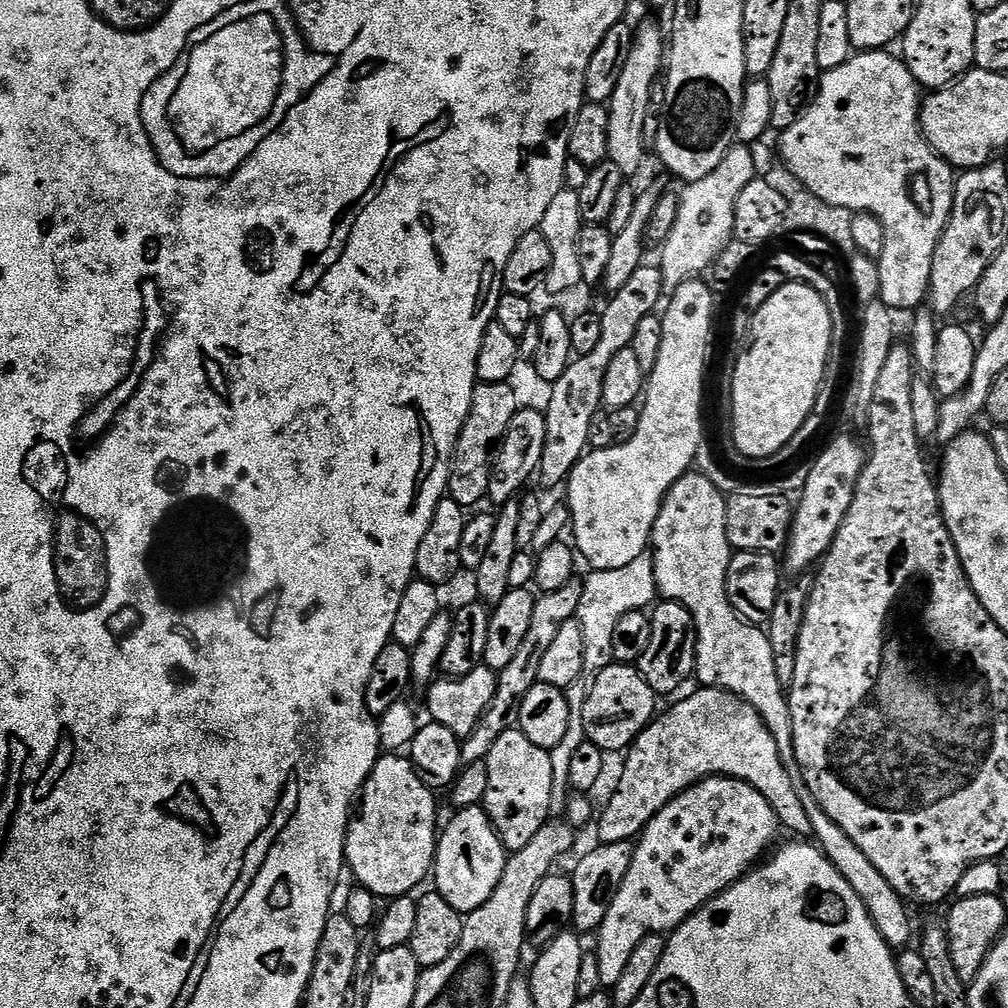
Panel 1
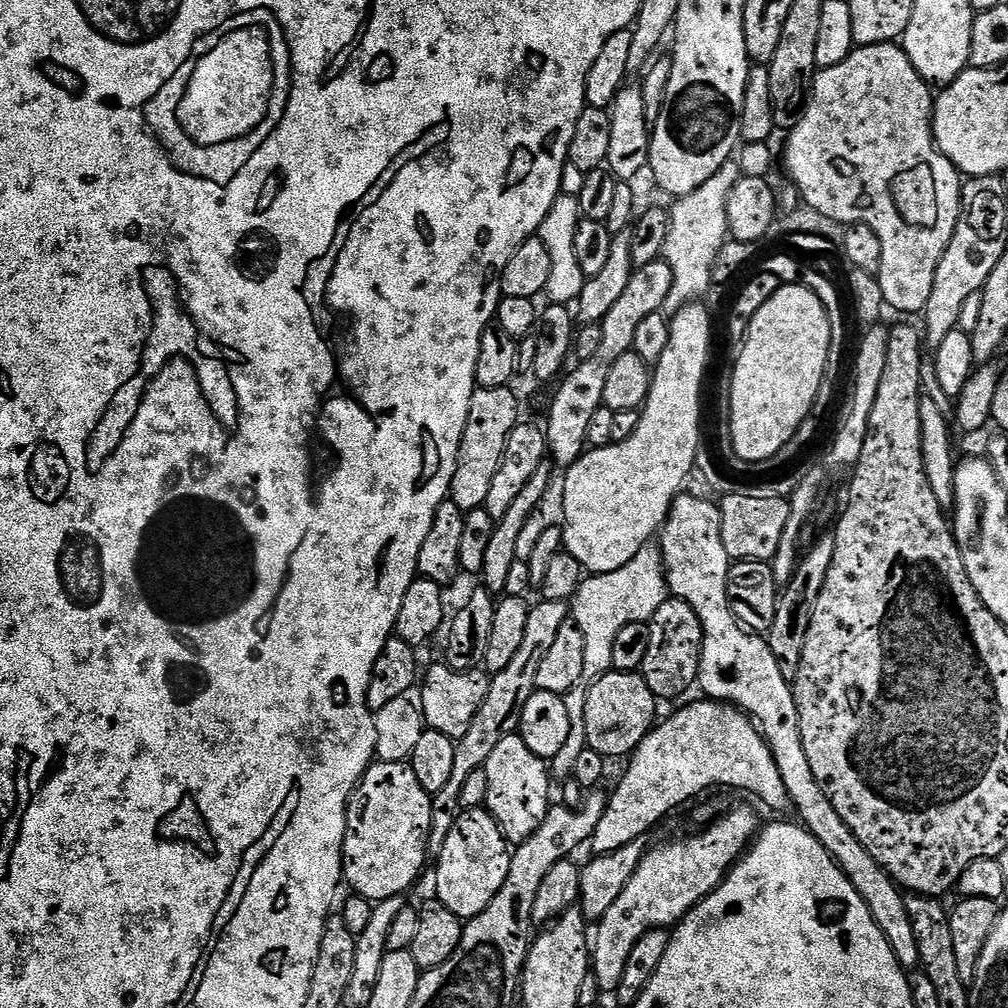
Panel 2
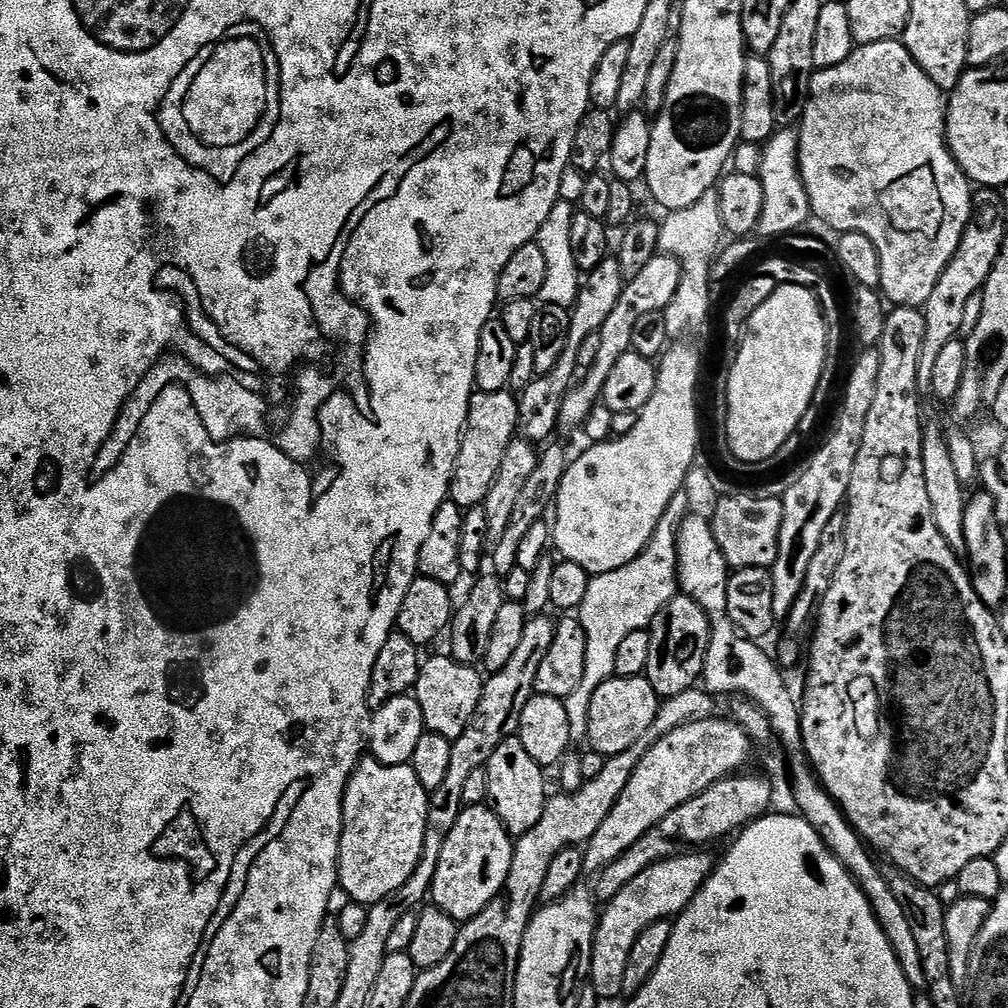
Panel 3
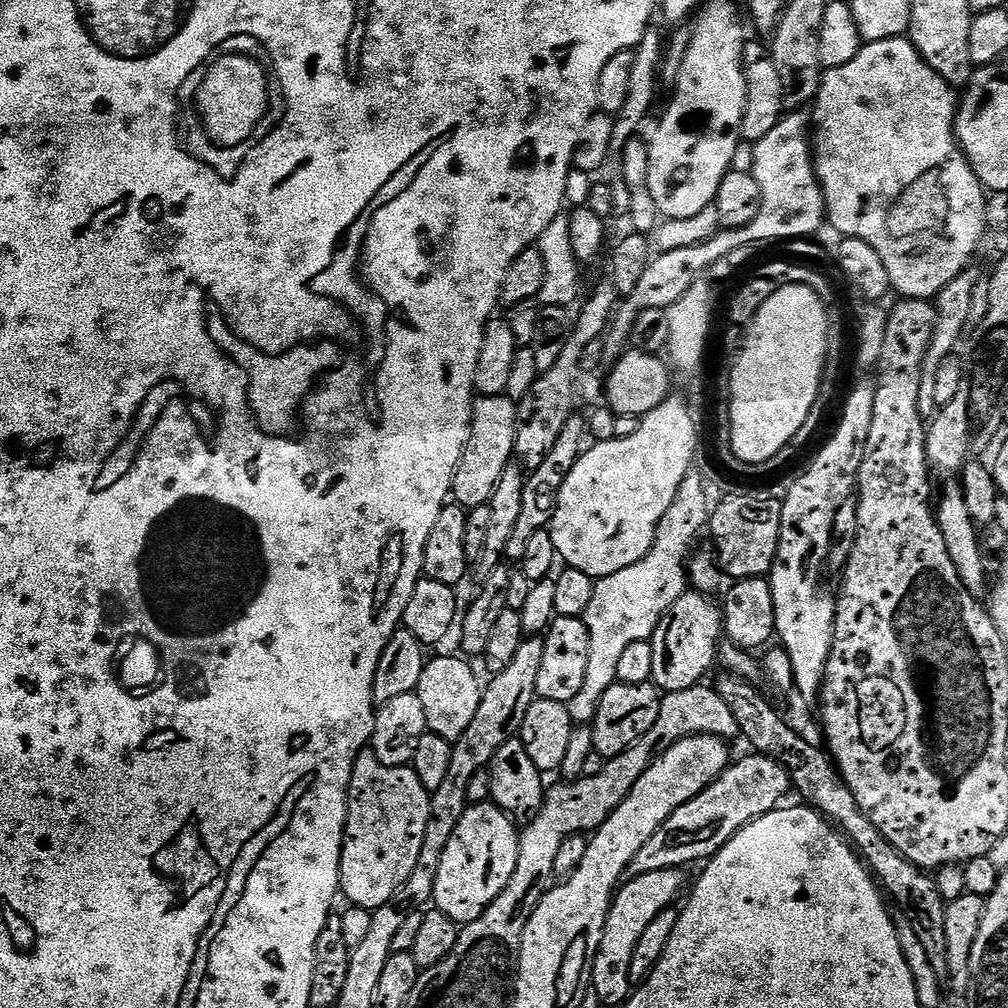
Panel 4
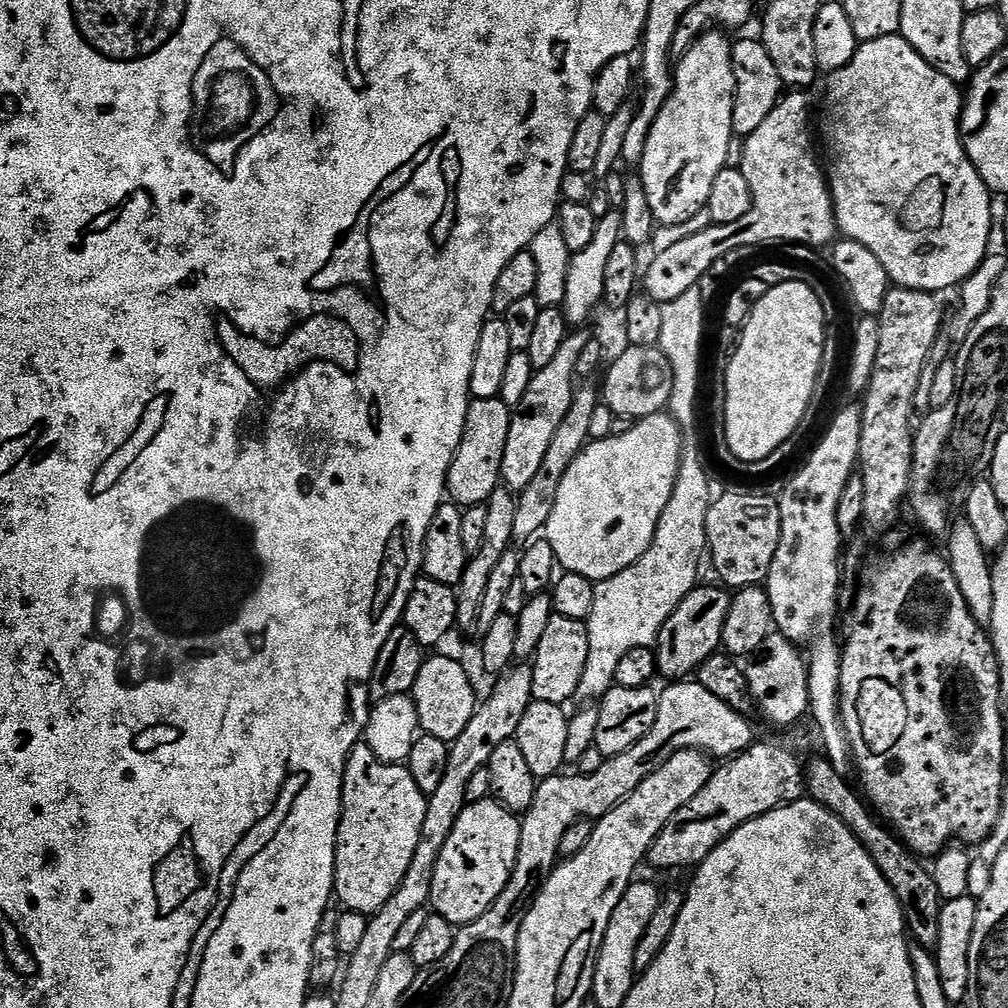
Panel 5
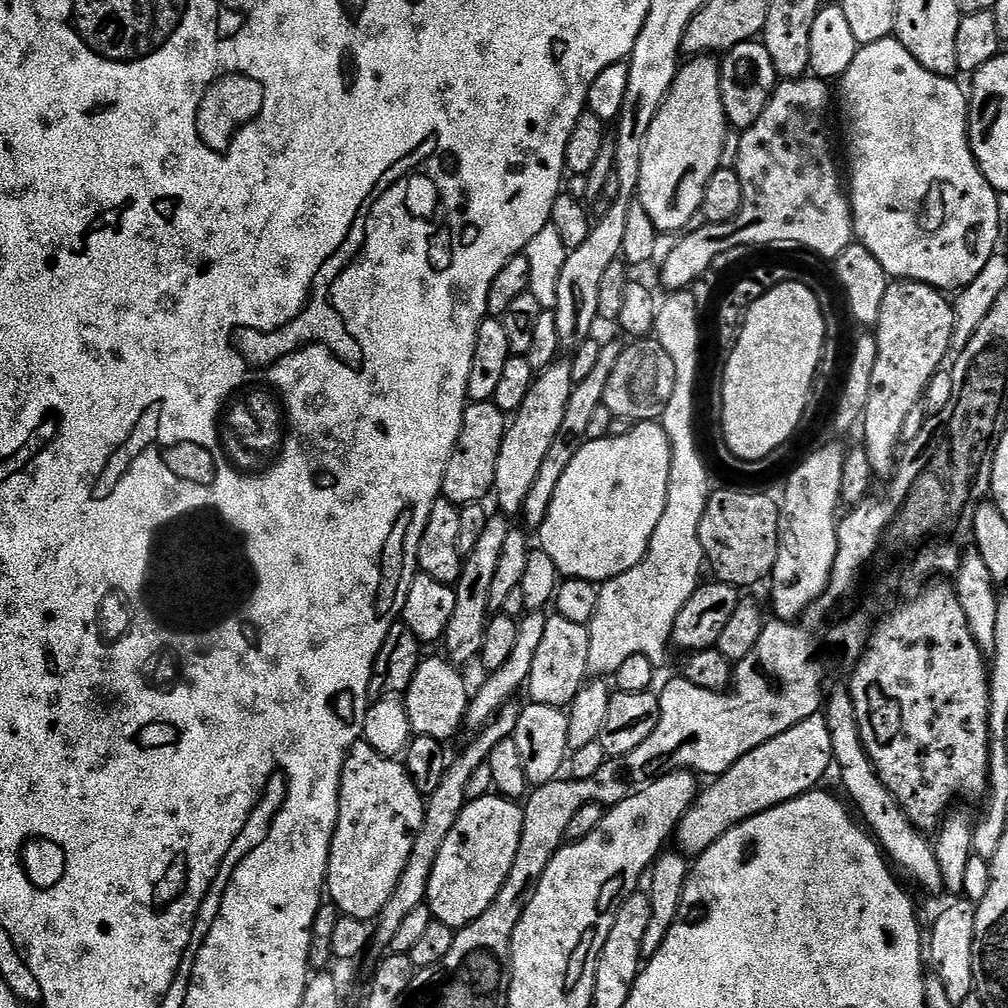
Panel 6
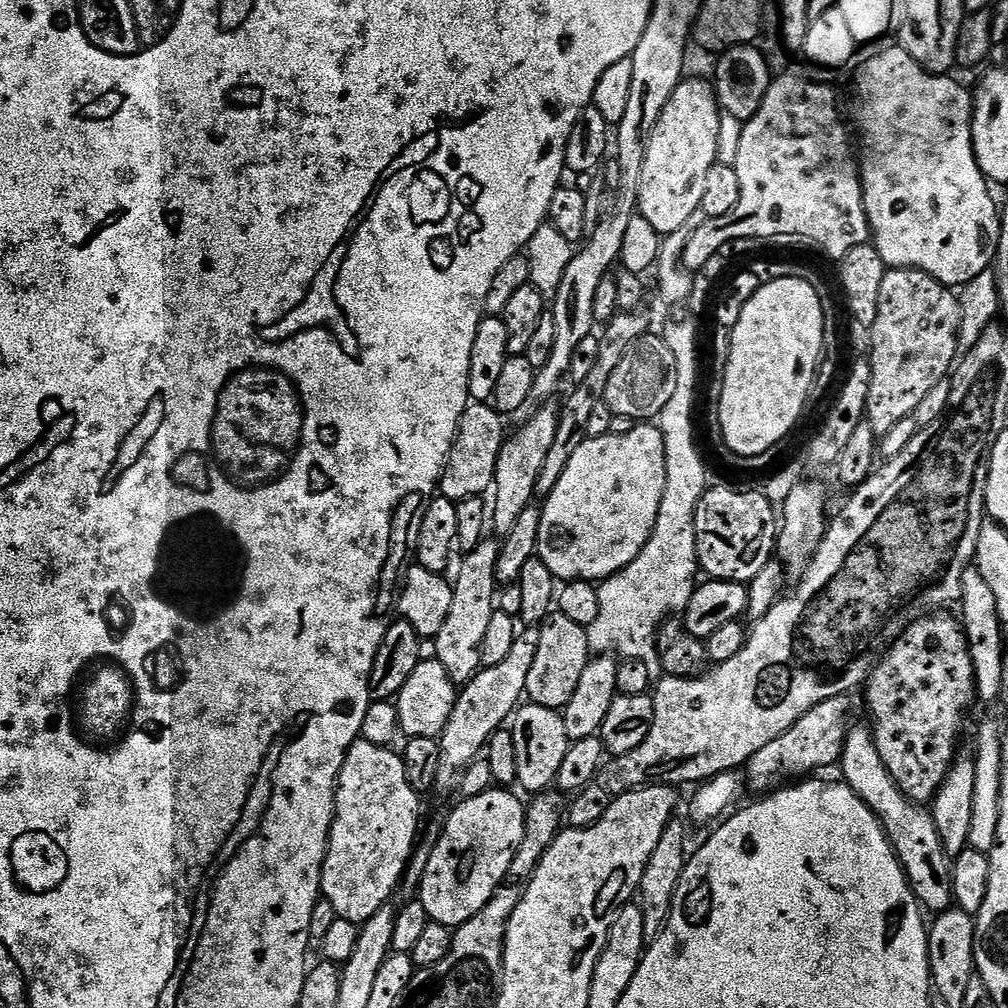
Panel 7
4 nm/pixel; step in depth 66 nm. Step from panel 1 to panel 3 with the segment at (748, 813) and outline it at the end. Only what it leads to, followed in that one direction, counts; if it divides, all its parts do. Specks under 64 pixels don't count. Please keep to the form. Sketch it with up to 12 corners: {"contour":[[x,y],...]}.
{"contour":[[704,850],[651,864],[599,913],[590,982],[624,992],[638,934],[707,882]]}

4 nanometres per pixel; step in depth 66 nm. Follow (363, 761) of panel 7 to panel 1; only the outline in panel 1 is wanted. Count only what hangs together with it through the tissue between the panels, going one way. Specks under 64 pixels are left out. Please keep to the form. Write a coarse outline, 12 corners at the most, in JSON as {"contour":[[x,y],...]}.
{"contour":[[384,754],[344,843],[355,883],[415,893],[436,863],[433,789]]}

